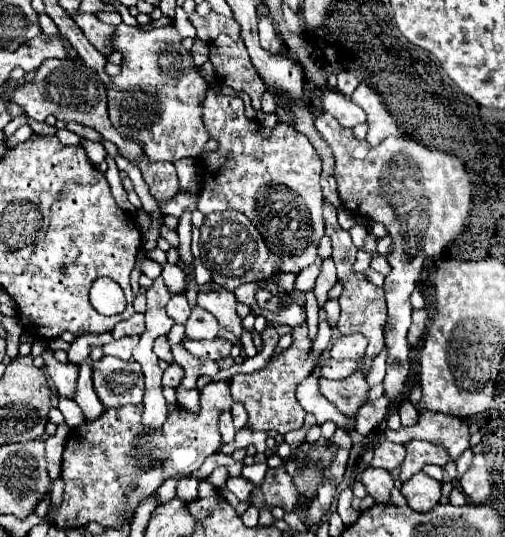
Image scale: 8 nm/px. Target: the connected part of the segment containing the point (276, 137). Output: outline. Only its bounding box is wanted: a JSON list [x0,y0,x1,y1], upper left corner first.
[199,88,325,274]

